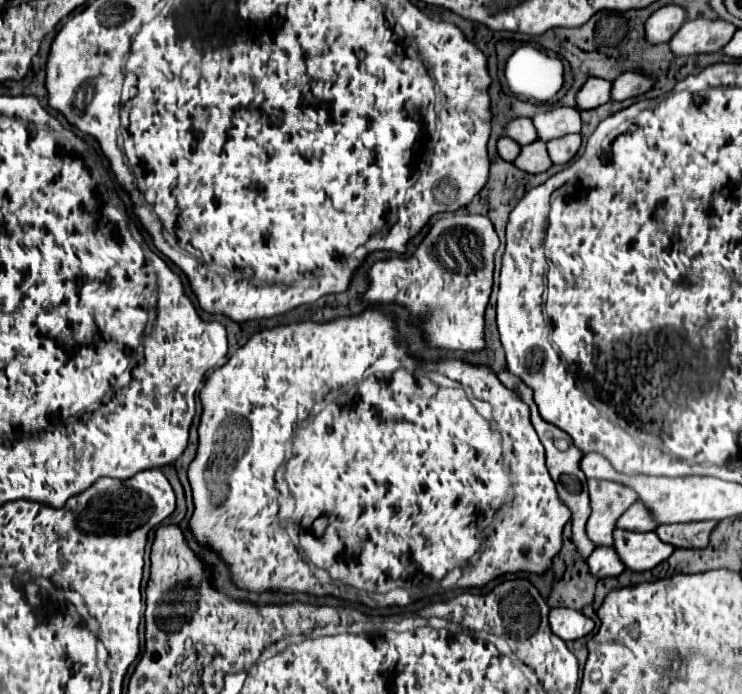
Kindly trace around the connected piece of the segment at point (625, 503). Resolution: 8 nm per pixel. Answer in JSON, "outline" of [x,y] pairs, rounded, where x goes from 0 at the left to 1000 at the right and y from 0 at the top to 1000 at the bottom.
{"outline":[[[792,690],[795,702],[795,722],[798,722],[798,742],[790,756],[792,774],[809,785],[825,785],[825,768],[830,762],[830,751],[838,739],[860,722],[860,710],[844,699],[833,699],[827,693],[809,693]]]}

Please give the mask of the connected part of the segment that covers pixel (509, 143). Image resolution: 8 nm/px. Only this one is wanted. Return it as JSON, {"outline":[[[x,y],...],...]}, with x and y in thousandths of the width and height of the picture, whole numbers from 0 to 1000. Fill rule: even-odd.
{"outline":[[[674,197],[674,203],[671,203],[671,220],[674,220],[674,226],[679,232],[693,232],[698,226],[701,215],[704,212],[693,200],[687,200],[687,197]]]}

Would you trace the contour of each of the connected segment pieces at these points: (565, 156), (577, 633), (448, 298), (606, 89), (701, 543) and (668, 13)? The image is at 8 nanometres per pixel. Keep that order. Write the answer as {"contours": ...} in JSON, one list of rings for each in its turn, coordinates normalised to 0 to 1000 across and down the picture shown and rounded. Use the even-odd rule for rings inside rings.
{"contours":[[[[760,195],[739,203],[739,220],[749,238],[763,238],[779,220],[782,206],[784,206],[782,195]]],[[[765,875],[744,878],[741,889],[744,889],[744,912],[752,915],[757,924],[782,921],[801,906],[801,895],[787,889],[776,878],[765,878]]],[[[601,310],[590,316],[553,370],[528,370],[504,379],[499,388],[499,414],[491,425],[501,437],[539,437],[555,448],[557,468],[570,478],[578,497],[644,506],[652,500],[652,445],[664,412],[666,365],[674,344],[666,324],[652,310]]],[[[806,111],[792,114],[776,140],[779,157],[801,157],[819,148],[822,131],[825,131],[825,117],[806,114]]],[[[941,751],[941,754],[908,754],[908,756],[889,756],[884,771],[908,788],[935,788],[946,791],[957,780],[957,768],[968,751]]],[[[898,7],[871,30],[871,56],[876,62],[903,59],[925,30],[925,13],[916,7]]]]}

